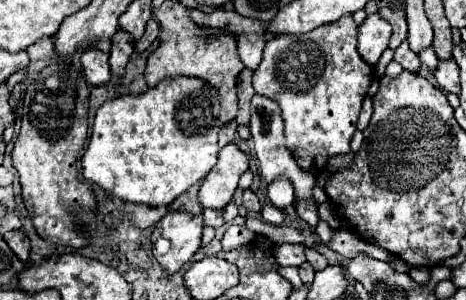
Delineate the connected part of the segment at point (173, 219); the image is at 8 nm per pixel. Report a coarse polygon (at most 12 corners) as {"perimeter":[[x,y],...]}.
{"perimeter":[[170,211],[152,255],[170,275],[200,249],[202,215]]}

